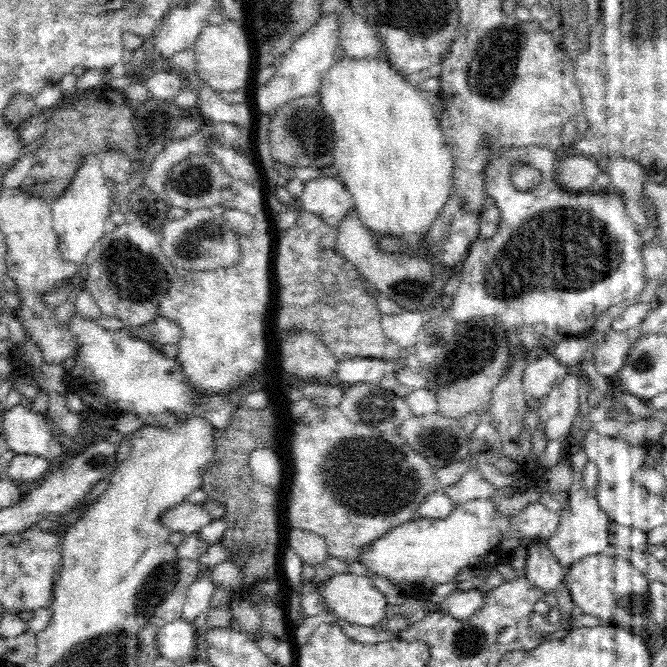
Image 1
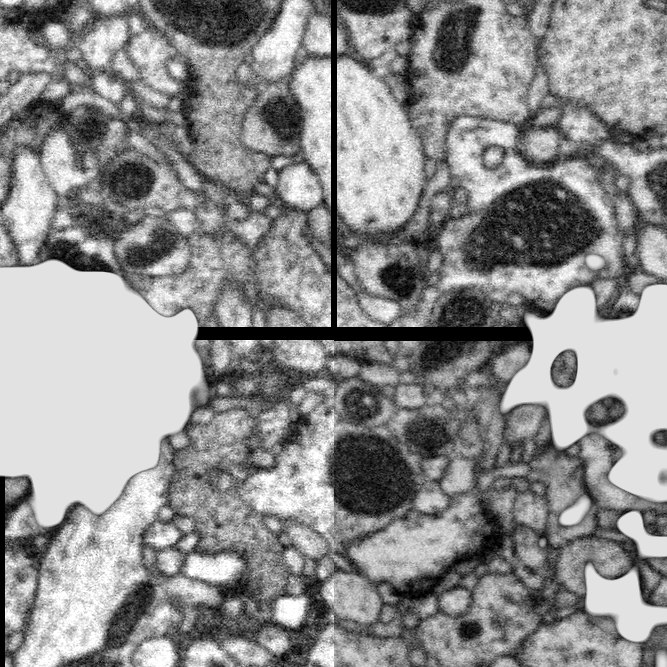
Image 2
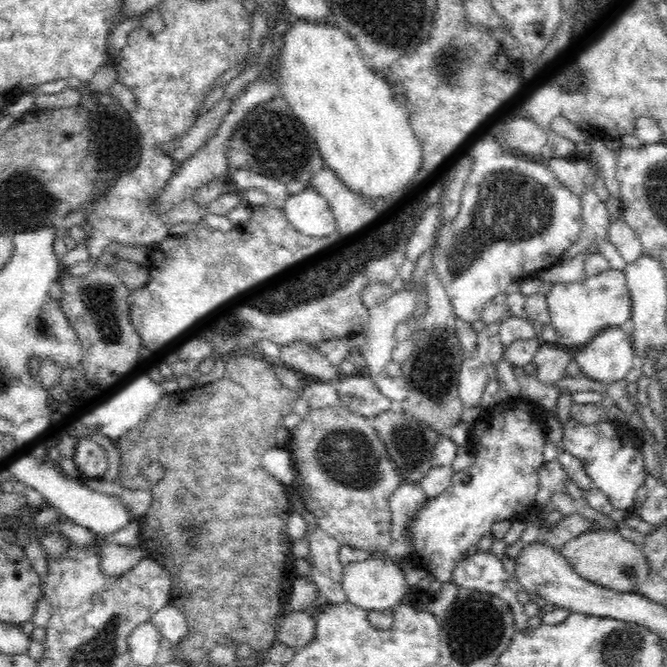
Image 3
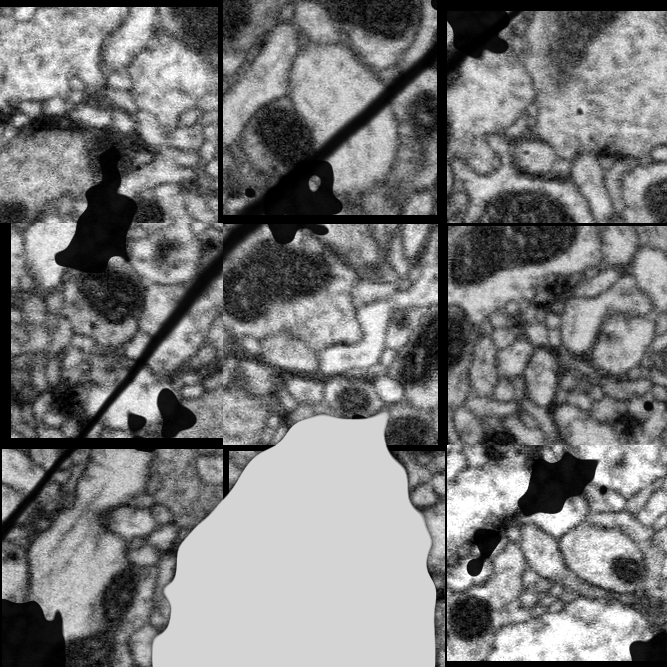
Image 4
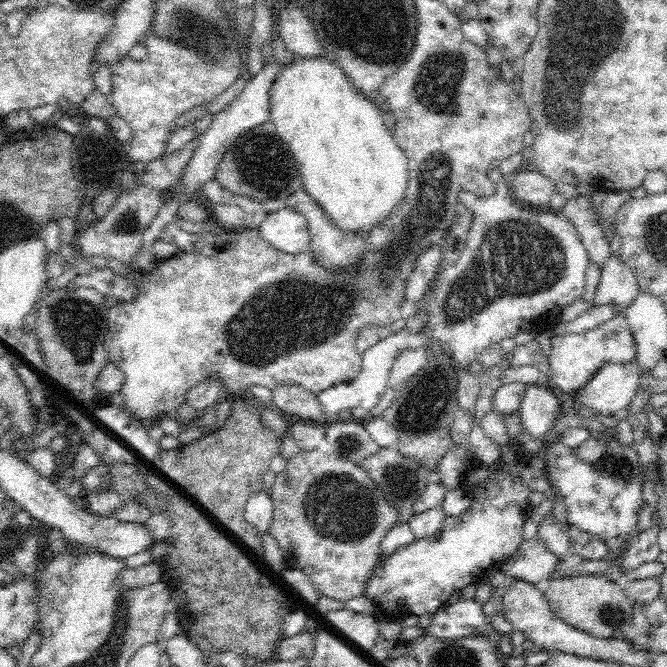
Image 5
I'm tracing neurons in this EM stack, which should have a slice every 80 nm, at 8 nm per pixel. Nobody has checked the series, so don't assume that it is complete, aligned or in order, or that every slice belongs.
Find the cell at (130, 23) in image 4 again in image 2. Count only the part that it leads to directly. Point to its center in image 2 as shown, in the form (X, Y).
(106, 37)

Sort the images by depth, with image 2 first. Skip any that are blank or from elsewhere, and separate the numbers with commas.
2, 1, 4, 5, 3

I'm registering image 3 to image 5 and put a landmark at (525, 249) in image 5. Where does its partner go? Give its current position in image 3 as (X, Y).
(521, 200)

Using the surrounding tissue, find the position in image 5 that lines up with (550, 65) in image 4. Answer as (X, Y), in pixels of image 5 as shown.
(548, 93)

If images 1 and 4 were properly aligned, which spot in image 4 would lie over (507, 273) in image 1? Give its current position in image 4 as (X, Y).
(475, 254)

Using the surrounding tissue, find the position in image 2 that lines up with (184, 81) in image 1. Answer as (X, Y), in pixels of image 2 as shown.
(117, 84)

